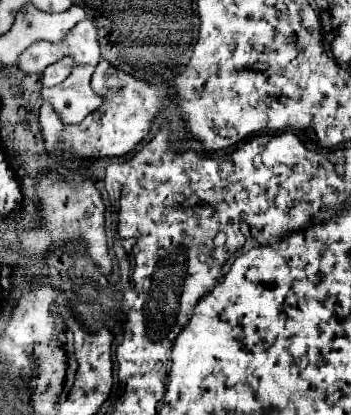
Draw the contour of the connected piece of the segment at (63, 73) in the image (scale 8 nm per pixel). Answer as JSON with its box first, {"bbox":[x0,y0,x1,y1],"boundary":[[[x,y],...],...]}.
{"bbox":[43,57,73,87],"boundary":[[[64,57],[63,61],[59,61],[55,65],[49,65],[43,71],[43,87],[53,87],[53,85],[59,85],[61,81],[65,81],[69,77],[72,67],[73,63],[70,57]]]}

